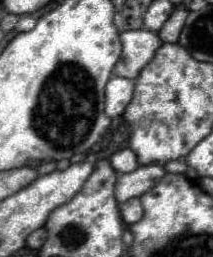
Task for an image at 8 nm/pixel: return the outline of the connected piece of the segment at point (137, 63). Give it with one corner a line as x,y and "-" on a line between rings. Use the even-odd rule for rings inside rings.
137,29
137,31
123,31
119,37
123,43
123,53
115,65
115,75
135,79
159,49
161,45
159,35
149,33
147,29

